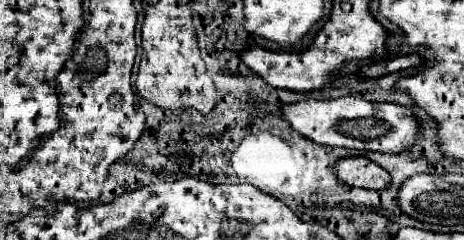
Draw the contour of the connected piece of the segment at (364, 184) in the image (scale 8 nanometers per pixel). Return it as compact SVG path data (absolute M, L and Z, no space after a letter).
M347 155L339 159L335 163L335 175L341 183L351 187L375 191L389 187L389 173L363 155Z

